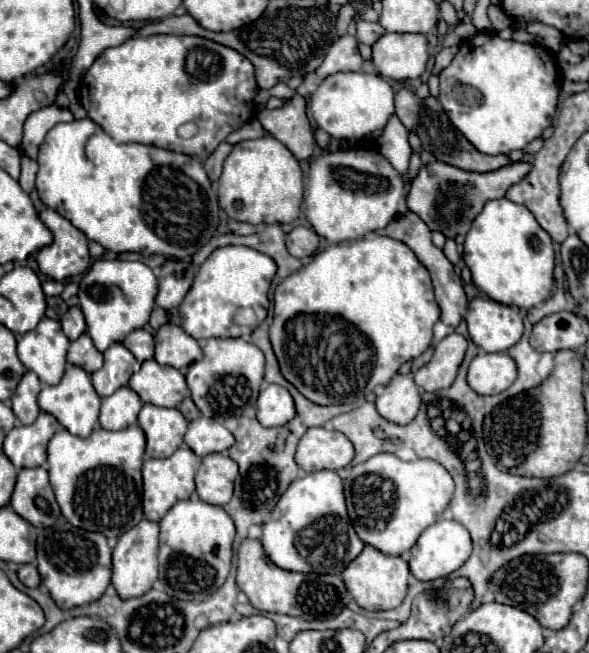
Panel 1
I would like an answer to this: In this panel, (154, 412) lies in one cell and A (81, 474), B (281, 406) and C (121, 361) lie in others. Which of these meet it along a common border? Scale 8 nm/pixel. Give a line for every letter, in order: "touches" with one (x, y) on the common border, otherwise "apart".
A: touches (145, 438)
B: apart
C: apart

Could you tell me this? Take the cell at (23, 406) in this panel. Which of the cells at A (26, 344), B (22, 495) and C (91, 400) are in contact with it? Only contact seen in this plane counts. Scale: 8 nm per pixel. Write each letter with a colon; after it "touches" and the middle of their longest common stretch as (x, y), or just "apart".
A: touches (36, 374)
B: apart
C: touches (37, 398)

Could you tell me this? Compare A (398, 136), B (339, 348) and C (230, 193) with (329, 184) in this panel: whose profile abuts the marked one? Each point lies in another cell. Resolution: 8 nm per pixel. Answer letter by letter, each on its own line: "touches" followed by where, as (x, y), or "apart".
A: touches (388, 159)
B: touches (350, 241)
C: touches (303, 197)

